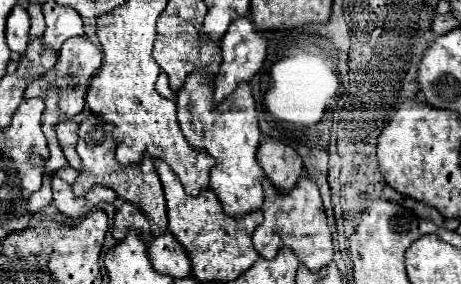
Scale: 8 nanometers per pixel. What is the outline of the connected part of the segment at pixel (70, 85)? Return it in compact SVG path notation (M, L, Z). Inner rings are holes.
M87 35L71 37L63 43L55 67L49 69L47 73L43 73L43 77L33 79L27 87L27 91L25 91L27 97L41 95L45 99L45 105L47 105L45 111L43 111L43 133L47 137L47 147L49 147L49 159L45 161L45 173L49 173L49 175L55 175L57 169L69 165L61 147L59 147L59 143L57 143L55 123L67 121L67 119L79 115L85 109L85 95L87 95L91 79L93 79L95 71L99 69L101 61L103 61L103 51L97 43L93 43Z

